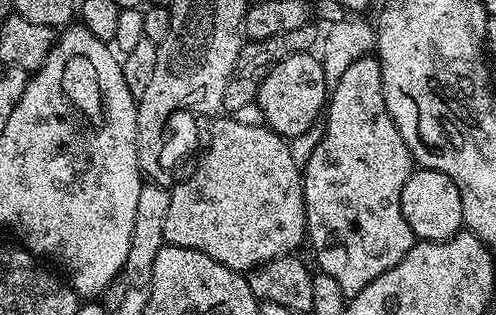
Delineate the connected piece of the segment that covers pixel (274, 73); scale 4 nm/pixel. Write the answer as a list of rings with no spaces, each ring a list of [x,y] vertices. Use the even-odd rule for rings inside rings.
[[[290,54],[287,58],[279,57],[267,70],[264,80],[258,89],[256,104],[262,113],[262,122],[281,134],[287,140],[299,138],[301,134],[309,134],[315,129],[314,121],[323,117],[328,105],[328,83],[324,76],[321,57],[310,54]]]

